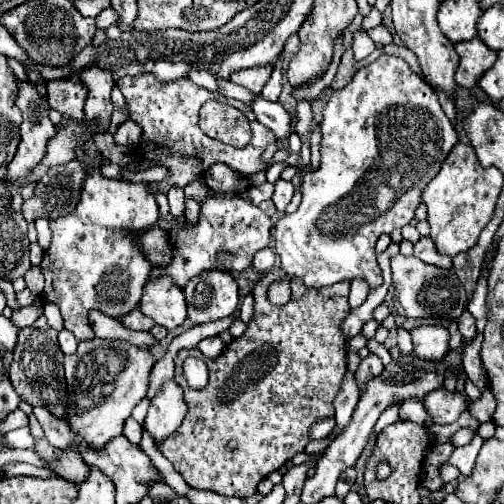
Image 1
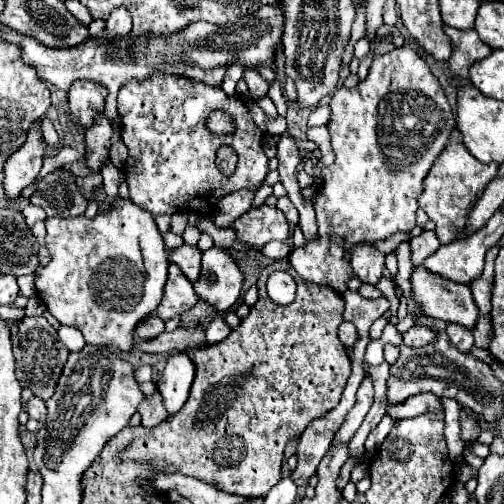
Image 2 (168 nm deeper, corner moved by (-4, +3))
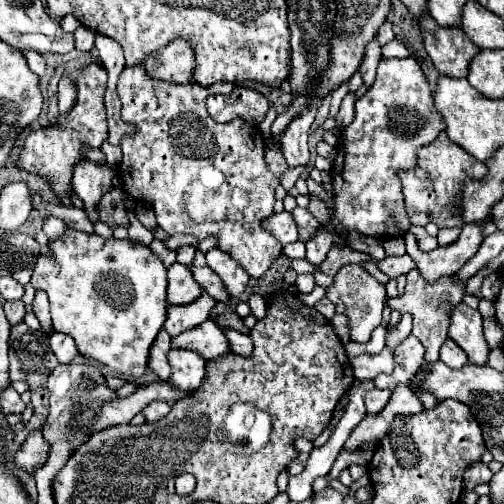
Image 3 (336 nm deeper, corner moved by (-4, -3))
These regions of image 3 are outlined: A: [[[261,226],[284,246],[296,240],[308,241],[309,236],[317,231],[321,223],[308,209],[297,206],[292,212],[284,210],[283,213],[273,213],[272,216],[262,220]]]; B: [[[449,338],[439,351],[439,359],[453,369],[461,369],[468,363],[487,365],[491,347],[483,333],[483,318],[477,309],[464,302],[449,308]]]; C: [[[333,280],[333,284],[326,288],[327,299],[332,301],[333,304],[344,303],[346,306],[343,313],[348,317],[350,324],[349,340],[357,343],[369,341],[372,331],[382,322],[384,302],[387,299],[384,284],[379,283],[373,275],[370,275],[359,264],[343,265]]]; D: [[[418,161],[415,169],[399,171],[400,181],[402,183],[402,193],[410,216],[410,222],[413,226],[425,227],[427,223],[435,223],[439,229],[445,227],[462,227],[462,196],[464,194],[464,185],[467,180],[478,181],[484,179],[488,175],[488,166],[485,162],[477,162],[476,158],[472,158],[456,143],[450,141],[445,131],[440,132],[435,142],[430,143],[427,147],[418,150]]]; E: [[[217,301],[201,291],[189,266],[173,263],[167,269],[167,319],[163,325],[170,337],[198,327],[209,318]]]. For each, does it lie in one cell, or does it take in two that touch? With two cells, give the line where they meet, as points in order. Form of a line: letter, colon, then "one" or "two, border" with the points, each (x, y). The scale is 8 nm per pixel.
A: two, border (291, 212), (290, 214), (296, 223), (297, 237), (299, 239)
B: two, border (449, 338), (464, 351), (469, 362)
C: one
D: one
E: two, border (203, 292), (193, 302), (186, 305), (167, 306)

